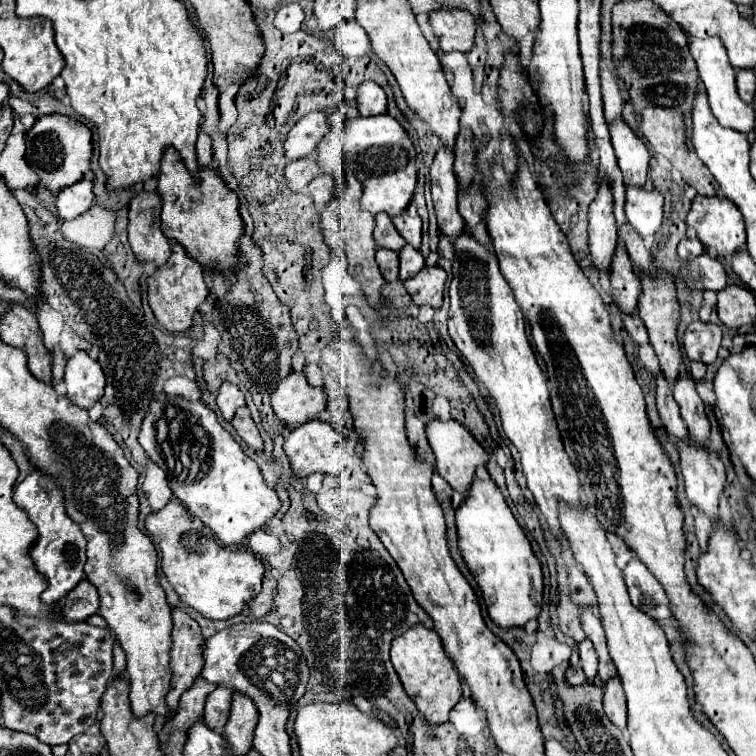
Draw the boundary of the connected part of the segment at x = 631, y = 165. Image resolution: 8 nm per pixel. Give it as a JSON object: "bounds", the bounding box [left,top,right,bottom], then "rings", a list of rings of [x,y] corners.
{"bounds":[609,120,649,186],"rings":[[[623,120],[609,124],[611,142],[615,148],[617,164],[623,172],[625,186],[643,186],[649,172],[649,152],[641,138],[637,138]]]}

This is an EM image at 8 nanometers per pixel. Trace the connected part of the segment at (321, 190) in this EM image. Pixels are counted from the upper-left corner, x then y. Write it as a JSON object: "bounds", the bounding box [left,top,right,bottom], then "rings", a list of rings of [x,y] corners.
{"bounds":[307,174,335,206],"rings":[[[319,174],[307,184],[307,192],[315,200],[315,204],[325,206],[333,196],[335,196],[335,180],[331,176]]]}

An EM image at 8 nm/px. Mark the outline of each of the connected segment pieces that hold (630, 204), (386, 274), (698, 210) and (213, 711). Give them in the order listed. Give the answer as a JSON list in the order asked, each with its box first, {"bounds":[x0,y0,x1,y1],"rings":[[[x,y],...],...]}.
[{"bounds":[625,188,663,238],"rings":[[[627,188],[625,214],[641,238],[657,234],[663,220],[663,196],[657,190]]]},{"bounds":[377,248,399,282],"rings":[[[377,248],[377,264],[381,268],[381,274],[387,282],[395,282],[399,278],[399,258],[397,252],[387,248]]]},{"bounds":[687,196,745,258],"rings":[[[695,196],[695,200],[691,202],[691,210],[687,214],[687,226],[693,226],[697,230],[697,238],[701,240],[703,248],[715,252],[719,258],[731,258],[745,246],[743,216],[731,200],[725,200],[719,196],[713,196],[713,198]]]},{"bounds":[205,686,233,732],"rings":[[[217,686],[205,700],[205,724],[215,730],[221,732],[223,726],[229,720],[229,712],[231,712],[231,700],[233,700],[233,690],[225,688],[225,686]]]}]

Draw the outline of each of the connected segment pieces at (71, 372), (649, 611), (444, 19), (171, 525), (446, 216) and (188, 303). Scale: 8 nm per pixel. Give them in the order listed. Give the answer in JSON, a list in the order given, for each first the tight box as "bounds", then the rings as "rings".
[{"bounds":[63,350,105,408],"rings":[[[83,350],[67,358],[63,380],[67,386],[65,396],[79,408],[91,408],[103,396],[105,374],[99,362]]]},{"bounds":[625,560,673,620],"rings":[[[631,560],[627,564],[625,584],[629,588],[629,596],[635,608],[645,612],[653,620],[663,620],[673,616],[663,586],[659,584],[659,580],[655,580],[655,576],[649,572],[649,568],[643,562]]]},{"bounds":[427,8,475,52],"rings":[[[441,8],[427,14],[433,34],[439,40],[439,52],[469,52],[475,36],[475,18],[457,8]]]},{"bounds":[145,498,263,620],"rings":[[[173,498],[163,510],[145,518],[145,528],[159,538],[161,568],[179,594],[181,604],[195,608],[203,618],[227,620],[241,614],[259,594],[263,580],[263,562],[247,546],[225,546],[199,518],[191,516],[185,506]]]},{"bounds":[429,148,465,242],"rings":[[[441,148],[435,156],[429,174],[439,230],[443,236],[455,242],[455,236],[459,236],[459,232],[465,230],[465,224],[457,212],[457,178],[453,172],[453,152]]]},{"bounds":[149,244,209,332],"rings":[[[173,244],[171,258],[155,270],[149,282],[149,306],[157,318],[157,322],[169,332],[185,332],[193,326],[193,318],[199,312],[199,306],[207,300],[209,288],[203,280],[203,268],[191,260],[183,246]]]}]

